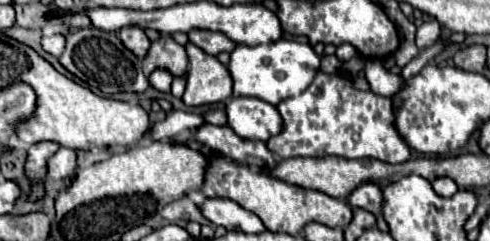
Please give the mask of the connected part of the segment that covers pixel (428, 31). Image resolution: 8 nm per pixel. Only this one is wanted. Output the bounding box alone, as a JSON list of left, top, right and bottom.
[415,20,441,50]

